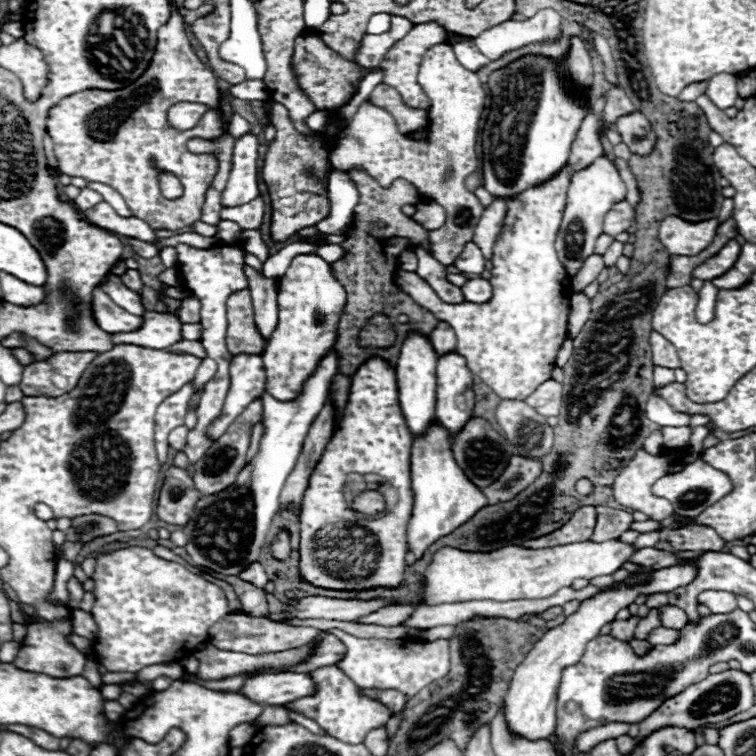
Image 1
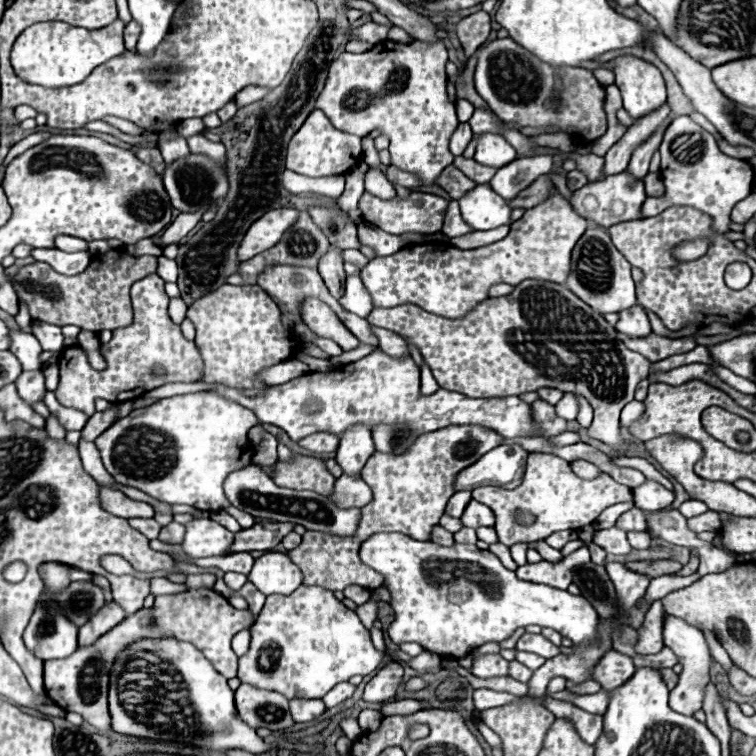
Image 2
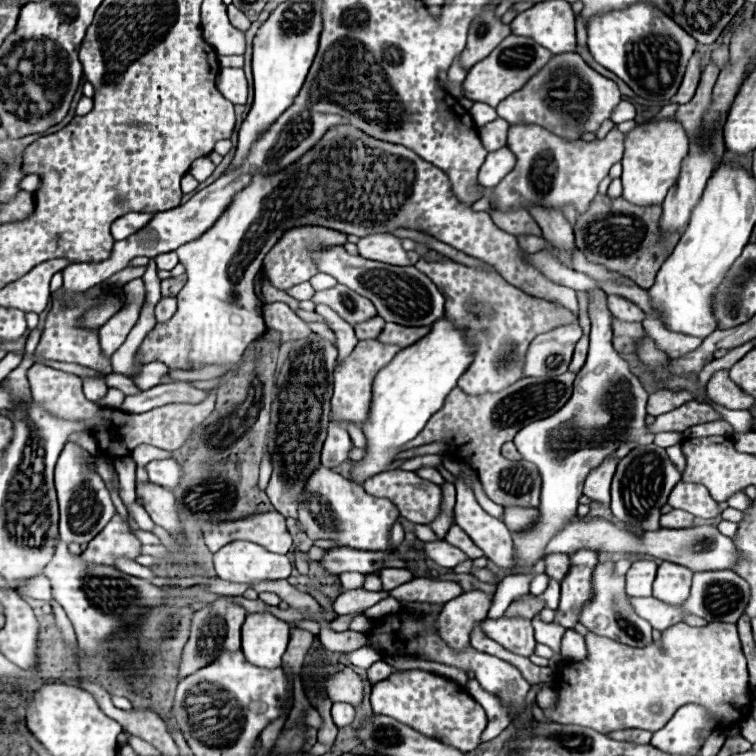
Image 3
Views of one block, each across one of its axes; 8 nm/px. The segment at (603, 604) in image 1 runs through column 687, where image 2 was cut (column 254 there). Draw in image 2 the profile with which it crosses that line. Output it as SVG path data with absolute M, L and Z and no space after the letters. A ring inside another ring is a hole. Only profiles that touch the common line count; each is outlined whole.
M268 552L256 560L248 574L248 582L266 596L288 596L302 584L302 572L290 562L290 558L286 558L286 554Z

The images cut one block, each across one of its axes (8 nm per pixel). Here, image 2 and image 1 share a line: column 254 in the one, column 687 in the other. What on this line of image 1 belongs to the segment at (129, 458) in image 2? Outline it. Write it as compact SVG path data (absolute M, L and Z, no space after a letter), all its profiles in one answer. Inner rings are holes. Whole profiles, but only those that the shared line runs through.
M652 394L646 402L646 416L660 426L688 426L690 422L690 416L676 414L672 406L668 406L668 402L658 398L656 394Z

